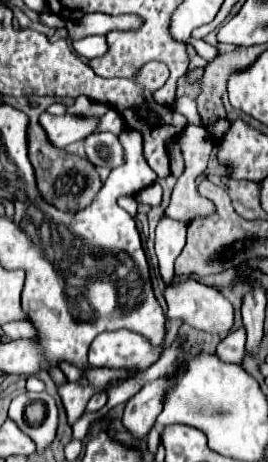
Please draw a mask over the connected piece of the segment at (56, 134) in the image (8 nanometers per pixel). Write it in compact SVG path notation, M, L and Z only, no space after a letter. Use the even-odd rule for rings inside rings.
M43 113L39 117L39 123L47 133L47 139L51 139L51 145L63 149L69 143L85 139L97 127L99 119L87 119L87 117L75 117L75 115L55 117L55 115Z

